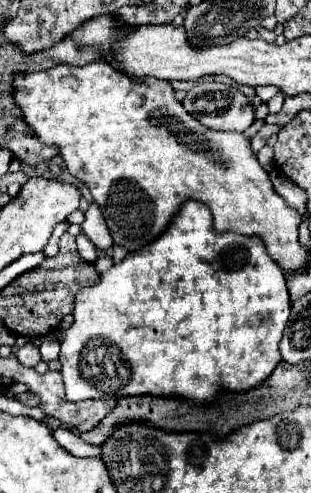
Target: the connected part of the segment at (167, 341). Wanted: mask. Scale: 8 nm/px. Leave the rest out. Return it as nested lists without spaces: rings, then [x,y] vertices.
[[[185,202],[185,206],[177,210],[173,222],[169,222],[165,232],[161,232],[153,242],[149,242],[149,246],[143,246],[141,250],[127,254],[119,264],[113,264],[107,272],[103,272],[97,284],[77,292],[75,310],[73,310],[75,320],[67,328],[61,340],[61,354],[59,354],[59,360],[63,364],[61,374],[63,374],[65,394],[71,402],[79,402],[87,398],[121,398],[121,396],[139,396],[139,394],[157,394],[157,396],[177,394],[183,398],[191,398],[197,404],[207,404],[215,400],[219,390],[239,392],[239,390],[255,388],[281,362],[279,342],[281,342],[283,328],[290,318],[290,313],[291,302],[289,302],[289,294],[285,286],[285,274],[277,266],[277,262],[269,258],[265,244],[261,244],[261,238],[241,236],[233,232],[215,232],[211,210],[203,202]]]

